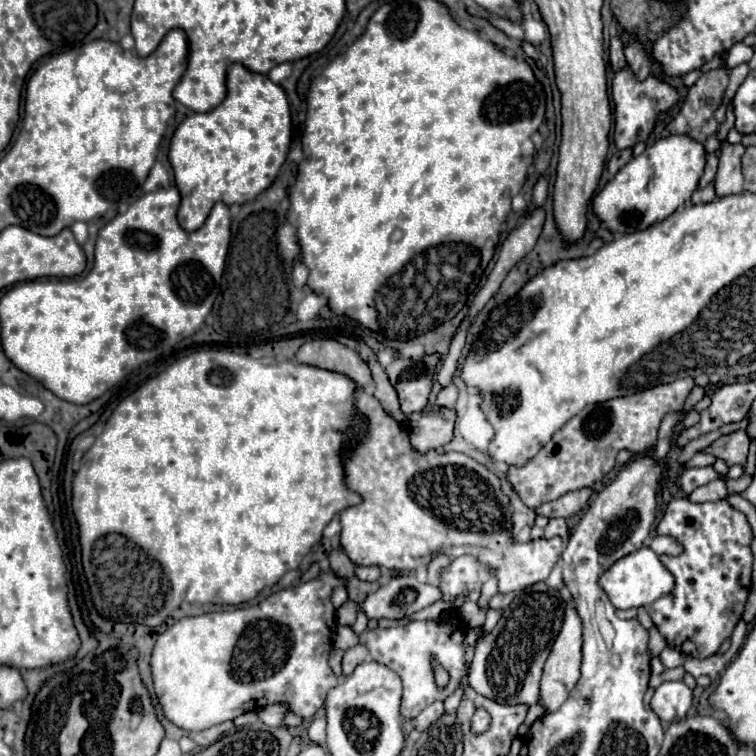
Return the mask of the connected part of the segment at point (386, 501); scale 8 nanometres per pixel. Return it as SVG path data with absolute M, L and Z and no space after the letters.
M356 393L354 407L366 421L366 431L356 445L348 445L342 455L342 467L346 487L358 493L362 503L340 513L340 541L352 563L378 565L386 569L416 569L428 565L430 559L438 553L446 553L448 557L472 553L480 559L480 563L494 569L492 573L498 577L500 593L522 591L550 575L554 563L564 551L564 541L556 537L548 541L538 539L530 543L514 543L510 539L510 525L504 517L504 505L508 505L508 497L502 495L500 481L492 471L464 453L428 451L426 455L420 455L412 451L408 431L390 415L386 415L380 403L368 393Z

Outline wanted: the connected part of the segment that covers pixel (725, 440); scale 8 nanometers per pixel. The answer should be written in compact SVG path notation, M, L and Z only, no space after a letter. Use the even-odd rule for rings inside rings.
M734 431L730 435L718 437L714 443L710 443L702 451L714 455L716 459L724 459L726 465L744 467L746 465L746 455L748 455L748 445L750 445L748 435L744 435L744 431Z

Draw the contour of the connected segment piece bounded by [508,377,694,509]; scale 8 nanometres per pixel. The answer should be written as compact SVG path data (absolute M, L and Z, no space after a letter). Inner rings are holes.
M690 377L676 379L666 385L646 389L636 395L610 399L608 403L588 405L576 417L572 417L540 453L524 467L510 467L508 479L514 491L528 507L538 507L540 503L554 501L568 491L590 487L610 473L616 465L616 455L622 449L648 451L656 445L658 427L666 413L680 411L694 381Z

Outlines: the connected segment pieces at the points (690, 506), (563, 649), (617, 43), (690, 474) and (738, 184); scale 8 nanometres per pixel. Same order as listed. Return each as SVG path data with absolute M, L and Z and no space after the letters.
M672 499L656 531L658 535L678 539L684 545L684 553L678 557L660 557L664 567L672 571L676 585L672 593L648 607L648 615L664 635L668 647L694 659L712 657L718 653L722 641L732 635L750 593L750 541L754 539L750 523L744 513L728 503L728 499L710 503Z
M566 599L564 623L562 623L562 629L556 637L556 643L548 655L544 675L542 675L542 685L540 685L540 699L544 701L546 711L556 711L568 699L572 687L580 679L580 665L582 665L582 619L576 613L574 601Z
M612 37L610 39L610 67L614 71L620 71L620 69L624 69L624 65L626 65L626 59L624 59L622 41L618 37Z
M702 467L702 469L684 469L680 471L680 477L678 477L678 485L686 491L686 493L692 493L696 487L712 481L720 477L714 467Z
M724 143L720 151L720 167L718 175L714 181L716 187L716 197L726 197L726 195L736 195L744 191L744 177L740 171L740 159L744 155L744 147Z

